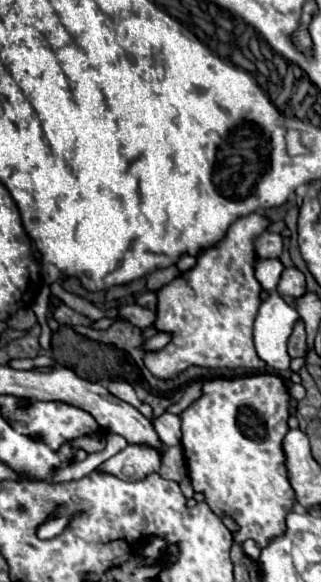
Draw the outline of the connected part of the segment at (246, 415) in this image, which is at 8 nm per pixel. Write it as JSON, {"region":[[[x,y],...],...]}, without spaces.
{"region":[[[264,373],[240,379],[206,381],[204,395],[180,413],[184,463],[192,489],[204,495],[204,501],[218,517],[226,515],[236,521],[238,531],[232,531],[232,539],[238,545],[252,539],[258,549],[264,549],[272,537],[284,533],[284,517],[294,509],[296,493],[288,481],[286,457],[282,451],[282,439],[288,433],[288,403],[290,395],[284,381],[276,375]]]}

